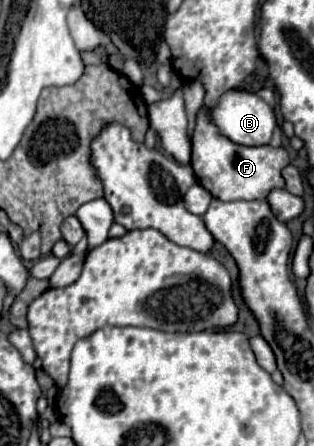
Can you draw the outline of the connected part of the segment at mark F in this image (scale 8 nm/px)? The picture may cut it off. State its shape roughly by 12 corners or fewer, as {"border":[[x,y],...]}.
{"border":[[201,107],[191,167],[221,201],[281,189],[289,153],[243,147]]}

